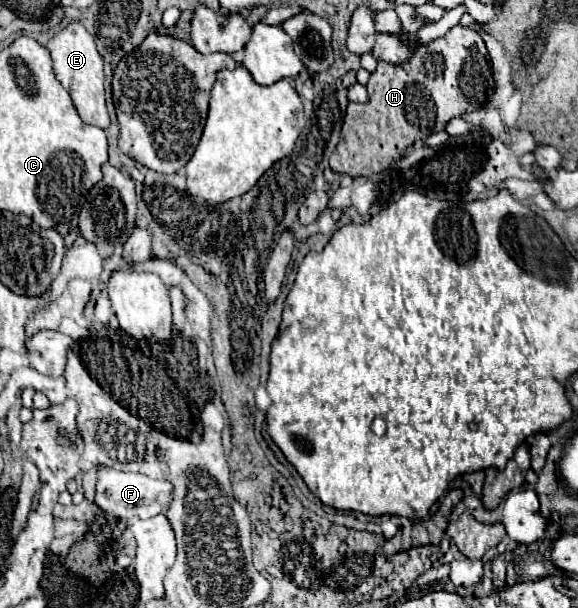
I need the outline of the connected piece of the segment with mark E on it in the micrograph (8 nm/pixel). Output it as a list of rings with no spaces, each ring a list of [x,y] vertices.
[[[71,22],[65,30],[61,30],[49,44],[47,50],[53,58],[53,68],[59,78],[59,82],[65,86],[65,90],[71,94],[71,100],[75,104],[77,114],[85,124],[93,124],[99,128],[109,126],[109,114],[105,108],[105,88],[103,88],[103,58],[99,56],[95,48],[93,36],[85,30],[83,24]]]

